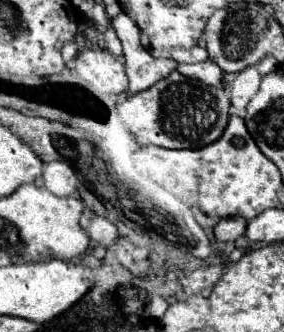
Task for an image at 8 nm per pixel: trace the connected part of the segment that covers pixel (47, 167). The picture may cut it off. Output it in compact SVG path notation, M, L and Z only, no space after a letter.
M53 160L49 164L43 164L41 176L43 176L45 188L49 192L53 192L55 196L71 196L75 192L77 178L75 178L73 170L61 160Z

